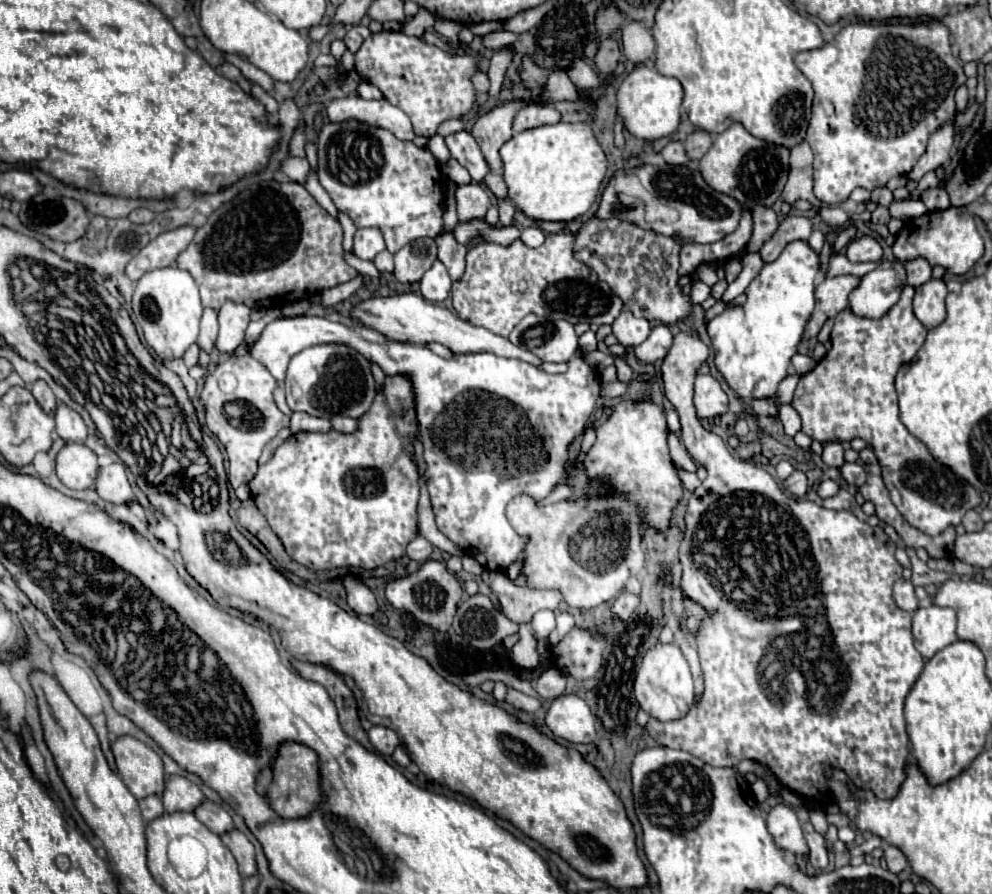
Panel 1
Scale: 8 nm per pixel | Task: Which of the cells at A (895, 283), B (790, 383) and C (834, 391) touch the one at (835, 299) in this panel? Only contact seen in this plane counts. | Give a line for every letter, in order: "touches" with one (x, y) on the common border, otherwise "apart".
A: touches (851, 291)
B: apart
C: touches (839, 312)

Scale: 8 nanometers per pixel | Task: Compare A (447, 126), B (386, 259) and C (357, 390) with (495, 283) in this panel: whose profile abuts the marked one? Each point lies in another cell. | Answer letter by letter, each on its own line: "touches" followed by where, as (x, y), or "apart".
A: apart
B: apart
C: apart

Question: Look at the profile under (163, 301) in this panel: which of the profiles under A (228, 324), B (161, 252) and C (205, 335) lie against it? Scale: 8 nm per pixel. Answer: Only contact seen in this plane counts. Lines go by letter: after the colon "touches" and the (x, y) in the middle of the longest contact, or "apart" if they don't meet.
A: apart
B: touches (152, 270)
C: touches (199, 325)

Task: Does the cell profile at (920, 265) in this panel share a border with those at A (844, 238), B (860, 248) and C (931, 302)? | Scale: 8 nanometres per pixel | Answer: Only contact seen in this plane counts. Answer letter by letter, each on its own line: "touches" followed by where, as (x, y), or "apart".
A: apart
B: apart
C: touches (924, 282)

